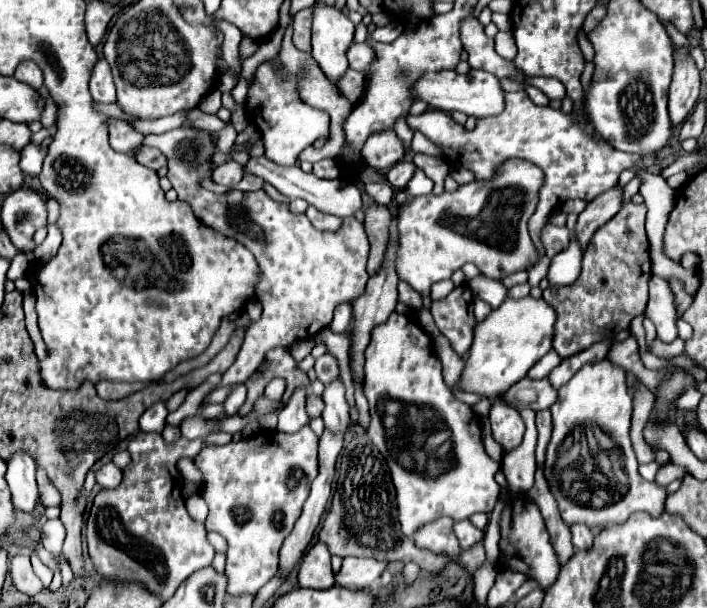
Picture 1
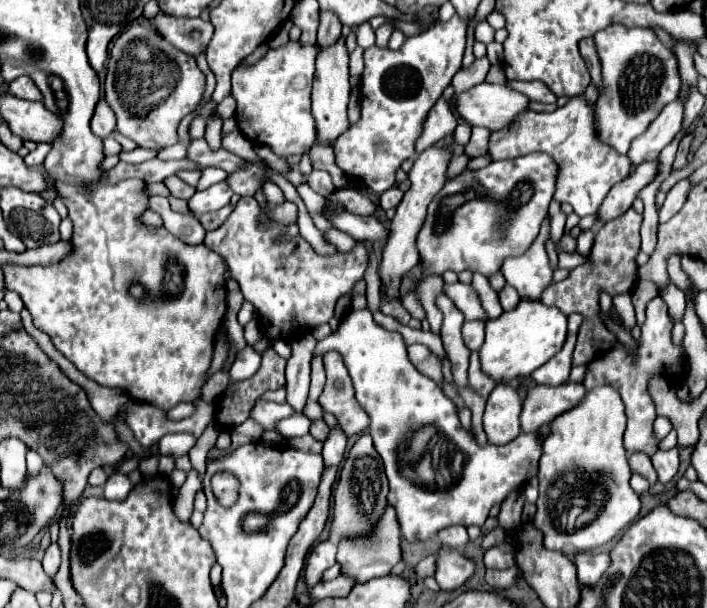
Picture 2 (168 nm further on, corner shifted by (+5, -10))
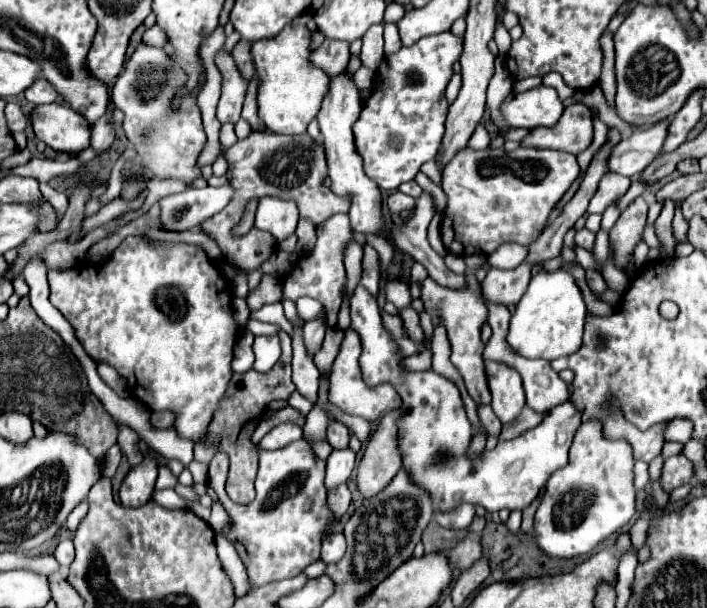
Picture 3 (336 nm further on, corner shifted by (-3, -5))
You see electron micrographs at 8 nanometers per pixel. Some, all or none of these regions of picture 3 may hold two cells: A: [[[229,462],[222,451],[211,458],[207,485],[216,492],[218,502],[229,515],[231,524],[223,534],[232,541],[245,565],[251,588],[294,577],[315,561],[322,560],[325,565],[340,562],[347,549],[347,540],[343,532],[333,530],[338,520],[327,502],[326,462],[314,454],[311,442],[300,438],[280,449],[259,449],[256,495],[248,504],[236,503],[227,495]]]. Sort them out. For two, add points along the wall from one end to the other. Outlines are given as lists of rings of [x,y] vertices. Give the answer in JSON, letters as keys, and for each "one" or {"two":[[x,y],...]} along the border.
{"A":{"two":[[332,530],[326,532],[321,538],[320,559]]}}

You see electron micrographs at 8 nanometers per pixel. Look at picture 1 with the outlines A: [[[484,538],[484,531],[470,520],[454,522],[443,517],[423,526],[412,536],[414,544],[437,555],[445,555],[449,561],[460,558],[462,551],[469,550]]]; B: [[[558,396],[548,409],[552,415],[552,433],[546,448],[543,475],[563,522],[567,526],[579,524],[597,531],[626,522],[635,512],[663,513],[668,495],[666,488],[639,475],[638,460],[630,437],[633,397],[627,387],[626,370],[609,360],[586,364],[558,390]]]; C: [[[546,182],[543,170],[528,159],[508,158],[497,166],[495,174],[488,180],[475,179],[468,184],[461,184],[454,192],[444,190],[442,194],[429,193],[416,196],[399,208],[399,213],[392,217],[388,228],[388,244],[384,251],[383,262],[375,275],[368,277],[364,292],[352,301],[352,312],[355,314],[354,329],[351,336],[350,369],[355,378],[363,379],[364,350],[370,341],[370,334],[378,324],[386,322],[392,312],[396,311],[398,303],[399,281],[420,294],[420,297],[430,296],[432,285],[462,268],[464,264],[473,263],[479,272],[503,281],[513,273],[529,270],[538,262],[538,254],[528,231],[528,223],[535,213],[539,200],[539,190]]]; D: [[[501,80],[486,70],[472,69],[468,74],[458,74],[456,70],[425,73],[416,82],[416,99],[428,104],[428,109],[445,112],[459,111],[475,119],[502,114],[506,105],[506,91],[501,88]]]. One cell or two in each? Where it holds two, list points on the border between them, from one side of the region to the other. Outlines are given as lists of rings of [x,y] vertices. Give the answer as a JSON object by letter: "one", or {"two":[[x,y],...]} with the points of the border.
{"A":{"two":[[454,522],[454,536],[462,550]]},"B":"one","C":{"two":[[397,214],[399,238],[395,270],[400,280]]},"D":"one"}

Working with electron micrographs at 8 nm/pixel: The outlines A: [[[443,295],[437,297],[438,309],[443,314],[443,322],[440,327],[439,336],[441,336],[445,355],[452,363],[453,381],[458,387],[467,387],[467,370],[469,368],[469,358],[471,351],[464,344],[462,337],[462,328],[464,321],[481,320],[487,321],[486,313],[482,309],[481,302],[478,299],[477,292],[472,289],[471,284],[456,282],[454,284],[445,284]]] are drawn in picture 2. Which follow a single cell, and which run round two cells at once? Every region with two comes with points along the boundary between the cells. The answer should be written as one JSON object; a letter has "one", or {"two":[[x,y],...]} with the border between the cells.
{"A":{"two":[[444,295],[453,302],[466,319]]}}

